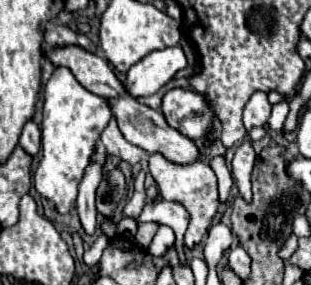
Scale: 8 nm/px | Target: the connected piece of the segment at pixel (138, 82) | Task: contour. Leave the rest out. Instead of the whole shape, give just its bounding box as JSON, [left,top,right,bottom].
[124,46,186,98]

